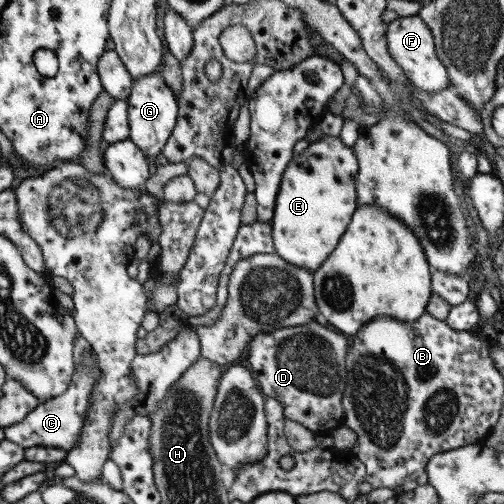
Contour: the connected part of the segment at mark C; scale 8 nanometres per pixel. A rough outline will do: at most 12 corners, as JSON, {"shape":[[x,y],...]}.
{"shape":[[92,350],[60,396],[4,428],[24,448],[74,448],[101,373]]}

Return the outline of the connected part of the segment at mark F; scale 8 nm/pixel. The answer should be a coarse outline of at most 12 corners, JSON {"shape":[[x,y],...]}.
{"shape":[[418,15],[386,29],[390,56],[423,92],[451,86]]}

